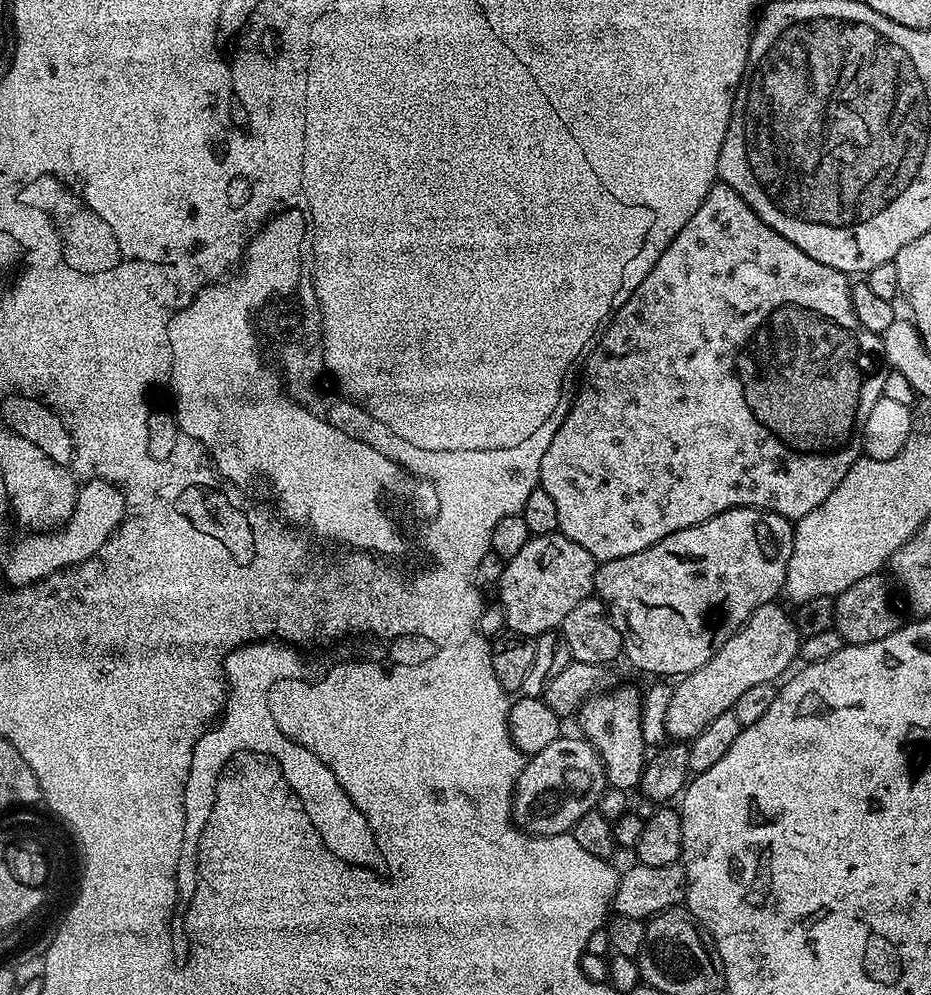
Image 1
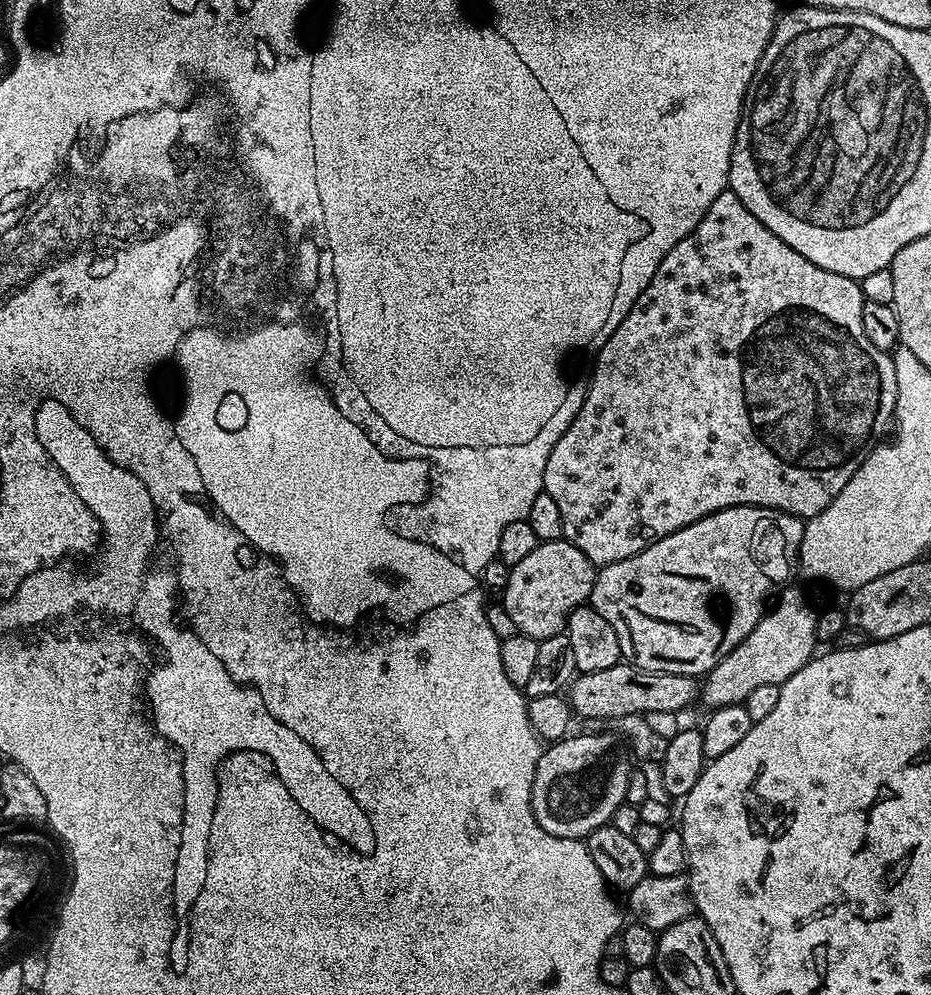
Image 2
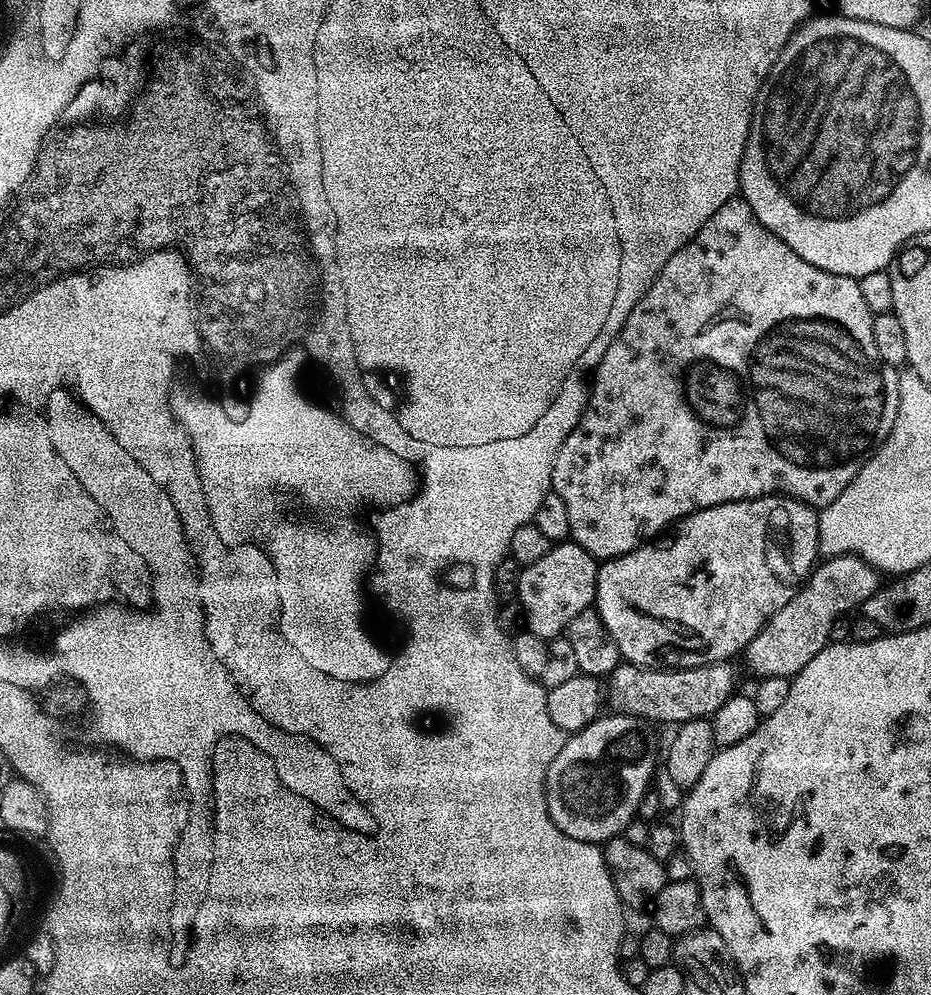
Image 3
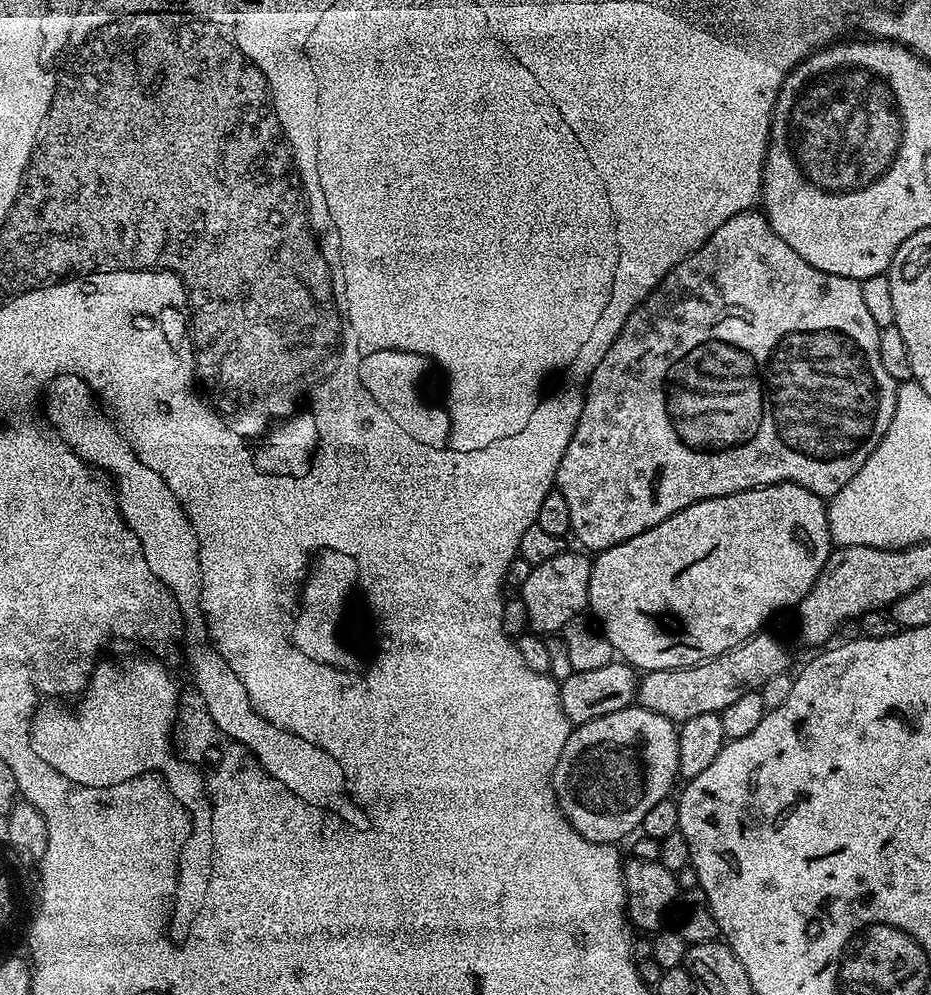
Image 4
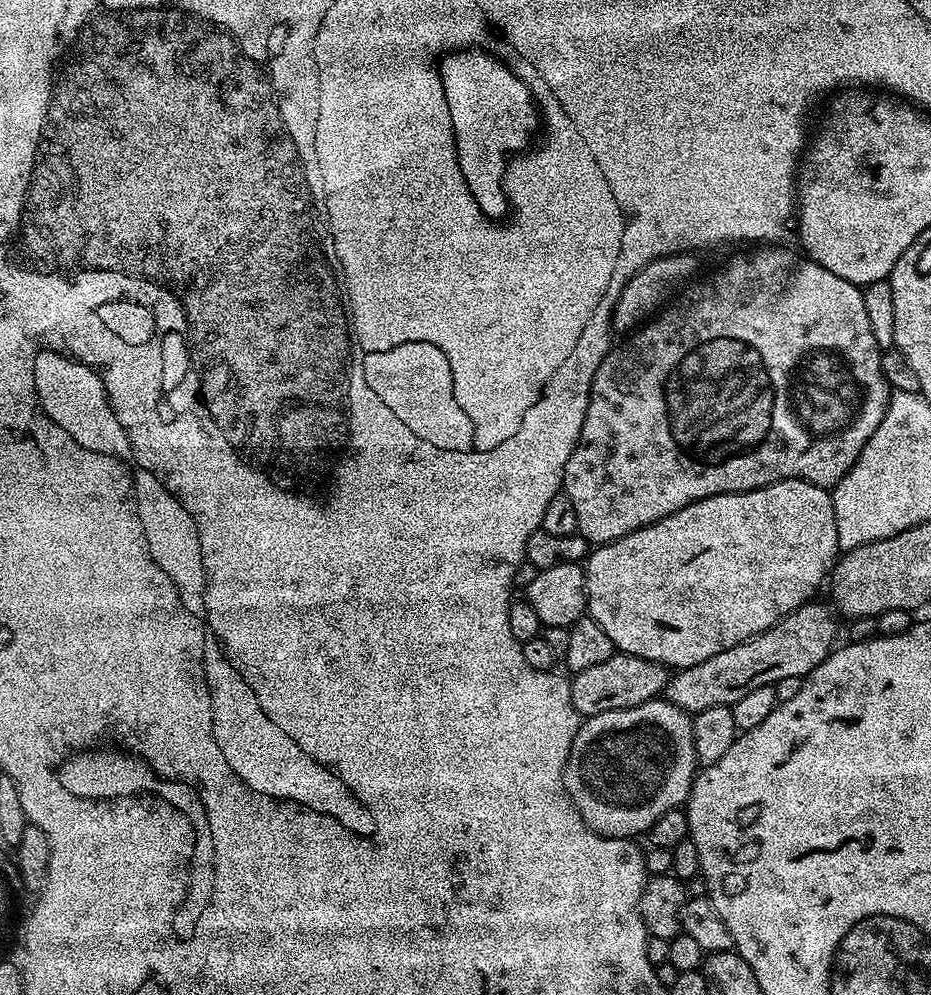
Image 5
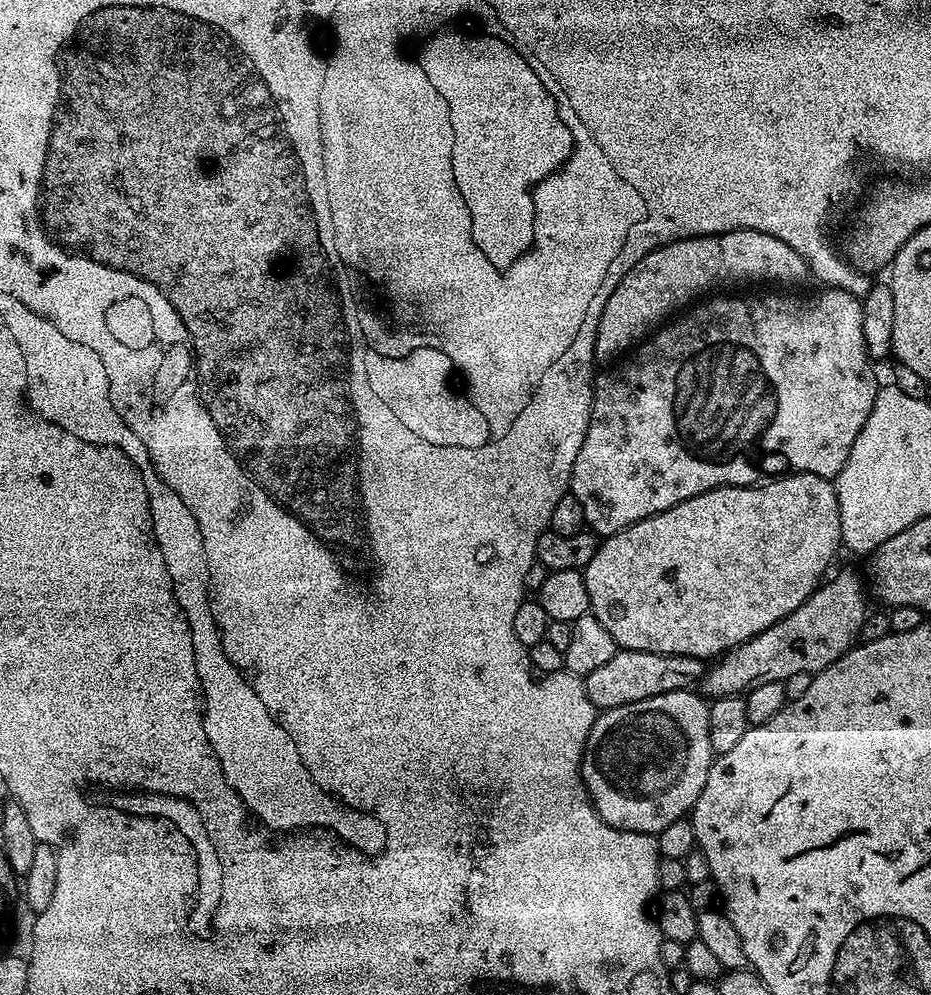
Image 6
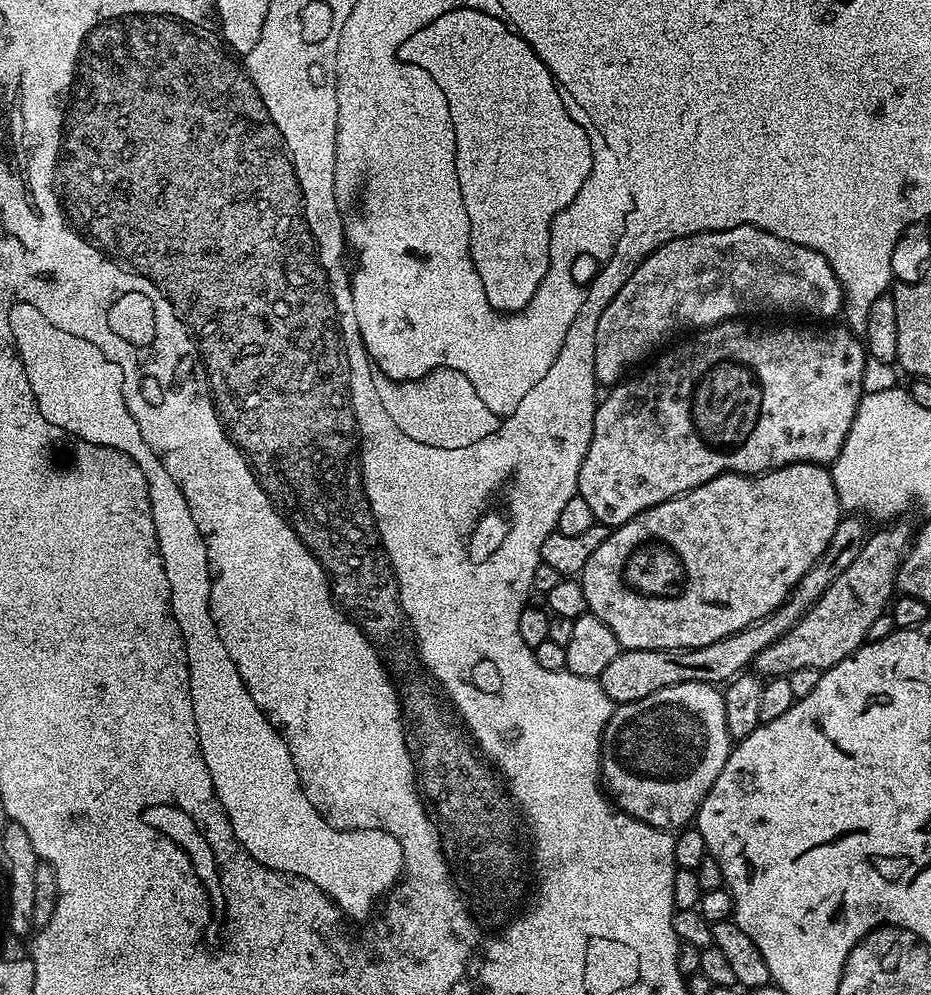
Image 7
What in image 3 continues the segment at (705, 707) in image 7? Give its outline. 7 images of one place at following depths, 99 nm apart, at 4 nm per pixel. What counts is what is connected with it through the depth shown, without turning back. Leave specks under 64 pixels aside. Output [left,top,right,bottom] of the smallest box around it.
[544,714,656,846]

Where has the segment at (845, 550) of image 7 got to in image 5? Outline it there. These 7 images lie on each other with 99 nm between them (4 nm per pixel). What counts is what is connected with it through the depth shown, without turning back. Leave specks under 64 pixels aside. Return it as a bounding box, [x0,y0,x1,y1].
[568,651,670,718]

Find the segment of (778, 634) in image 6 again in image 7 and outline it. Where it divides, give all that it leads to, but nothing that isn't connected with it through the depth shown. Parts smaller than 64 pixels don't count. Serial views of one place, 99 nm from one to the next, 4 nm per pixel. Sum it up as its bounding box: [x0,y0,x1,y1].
[754,522,914,677]

